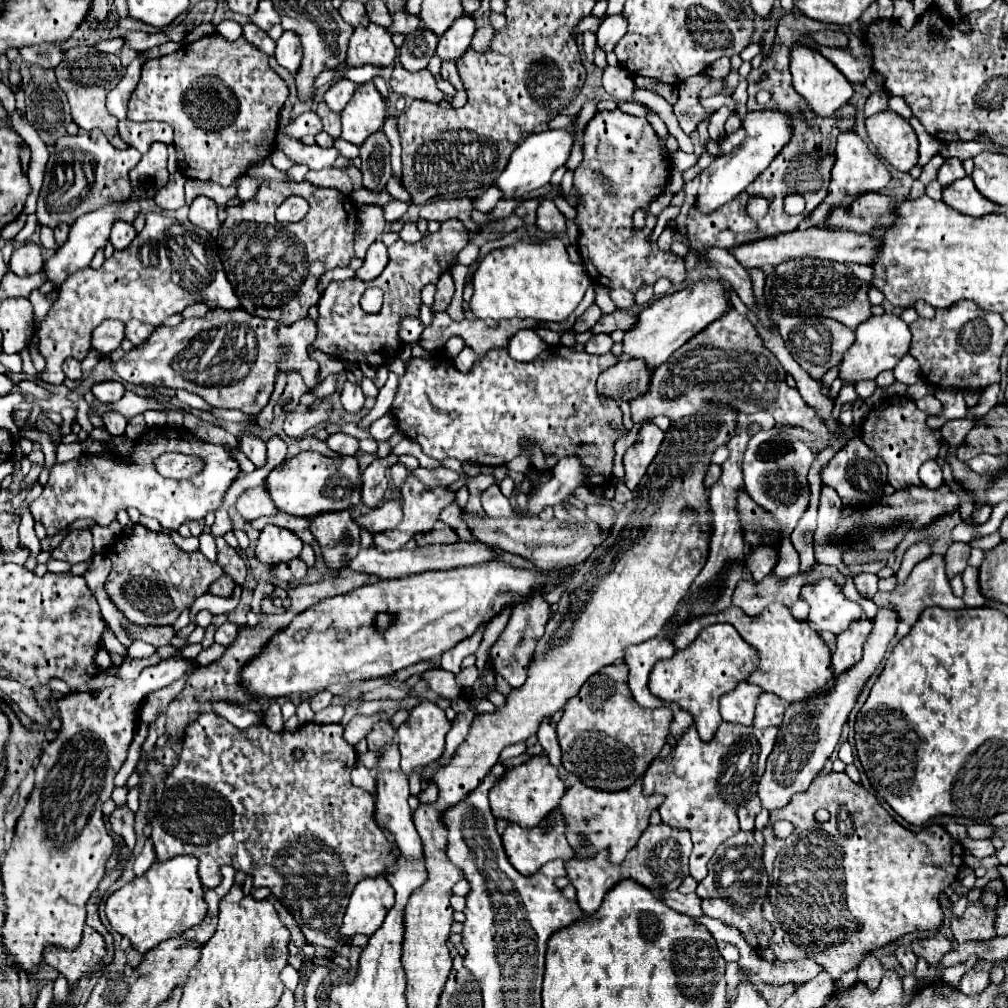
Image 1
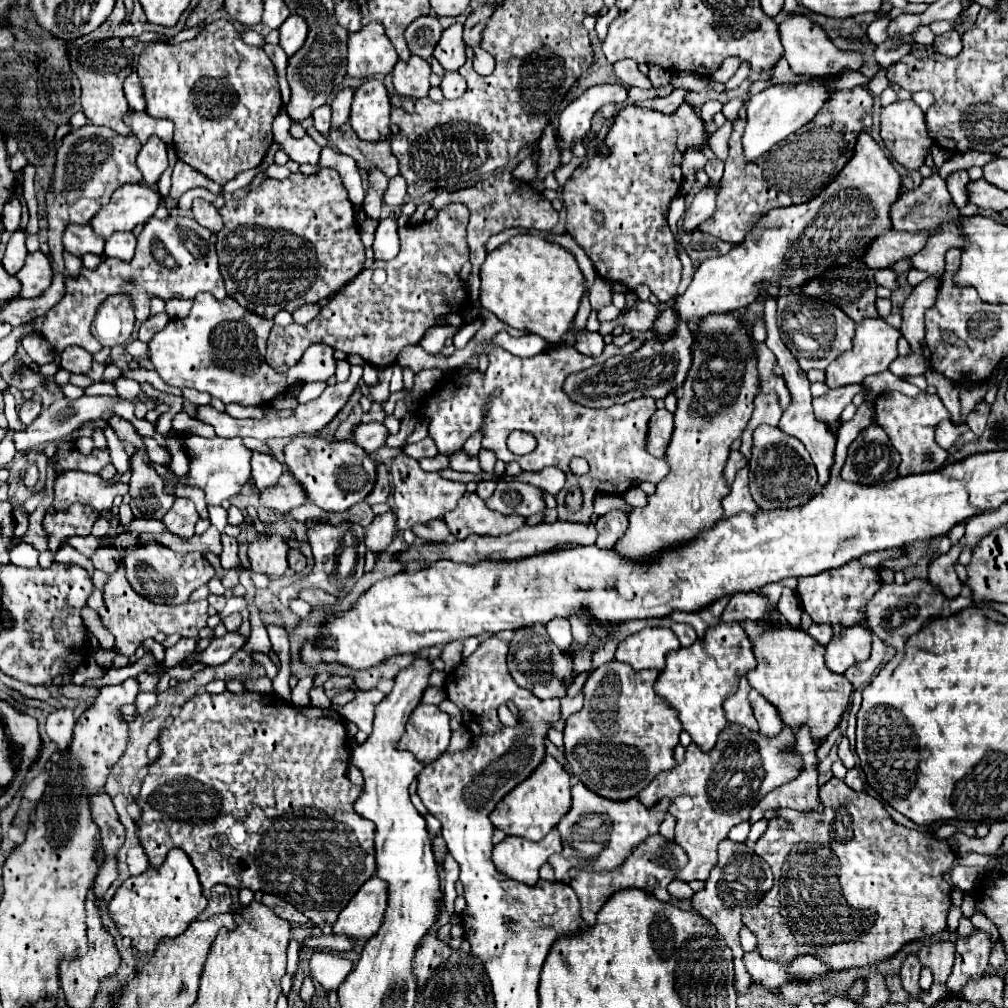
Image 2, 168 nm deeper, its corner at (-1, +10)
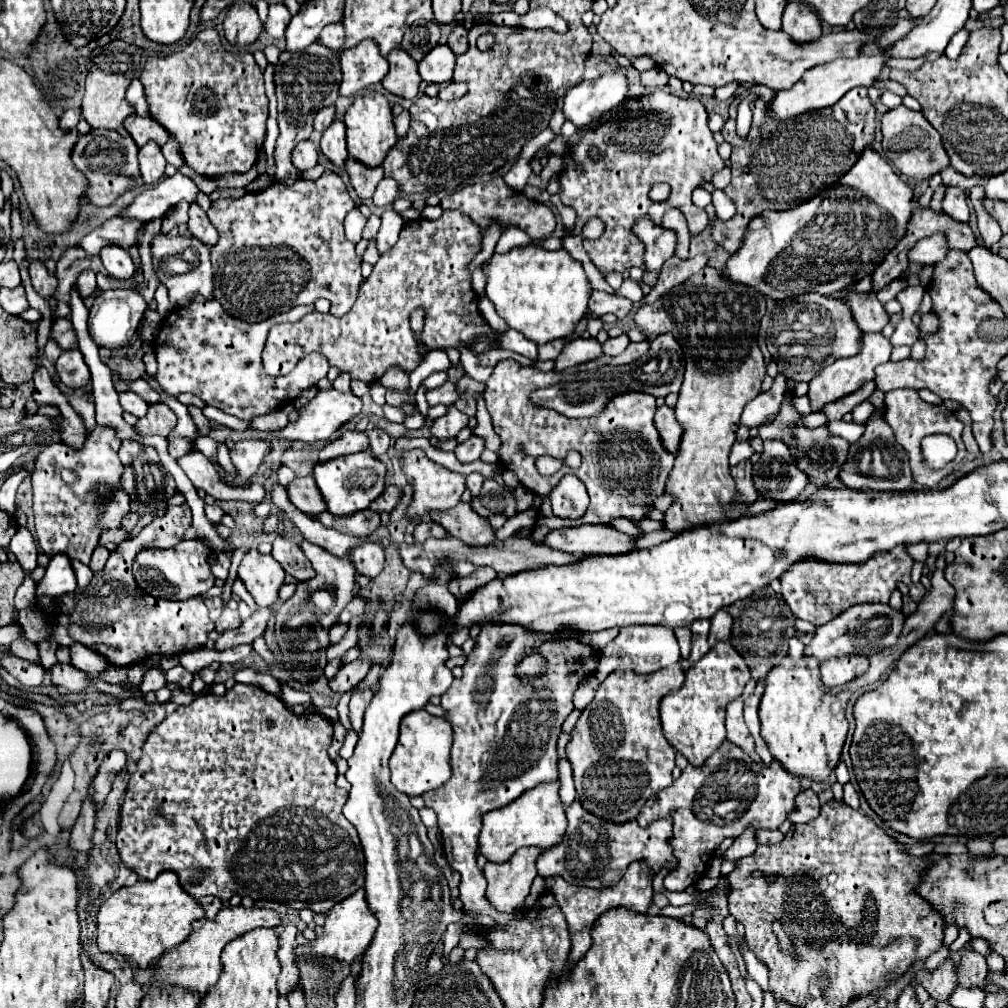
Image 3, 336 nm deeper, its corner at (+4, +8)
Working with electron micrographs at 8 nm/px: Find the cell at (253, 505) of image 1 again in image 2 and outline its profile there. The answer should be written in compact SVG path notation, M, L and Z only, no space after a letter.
M285 468L281 482L273 488L267 488L261 494L261 502L281 514L287 514L289 510L305 504L307 498L303 494L303 486L299 486L299 482L295 482L295 478L291 478L291 472Z

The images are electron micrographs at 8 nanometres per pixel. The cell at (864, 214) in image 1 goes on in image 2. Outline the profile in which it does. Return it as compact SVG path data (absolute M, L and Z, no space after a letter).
M935 146L933 152L931 152L934 161L931 178L925 178L923 184L921 184L921 188L903 192L903 194L899 196L899 200L893 204L893 208L891 208L891 222L893 222L893 228L895 228L895 230L905 230L905 232L935 230L935 228L939 228L939 226L943 226L943 224L957 222L957 220L961 218L959 208L955 208L953 202L951 202L951 196L949 196L949 192L947 192L945 180L941 180L941 176L939 176L939 168L941 168L943 162L949 158L949 154L951 154L949 150Z

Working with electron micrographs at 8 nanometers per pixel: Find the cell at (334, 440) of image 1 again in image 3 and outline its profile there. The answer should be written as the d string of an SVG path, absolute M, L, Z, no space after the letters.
M372 428L366 432L368 438L370 438L370 452L372 456L382 456L386 454L388 446L390 446L390 434L386 430L380 430L380 428Z

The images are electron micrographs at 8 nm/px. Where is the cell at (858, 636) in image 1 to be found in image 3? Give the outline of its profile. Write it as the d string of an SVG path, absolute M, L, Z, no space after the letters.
M842 656L842 658L830 658L820 664L822 682L826 686L840 686L850 682L852 678L864 674L868 670L868 658L866 656Z

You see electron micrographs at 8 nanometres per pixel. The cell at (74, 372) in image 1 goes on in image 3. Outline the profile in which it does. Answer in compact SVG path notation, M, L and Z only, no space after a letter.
M78 350L60 354L60 358L56 360L56 374L68 388L84 388L90 382L90 370L86 368L82 352Z

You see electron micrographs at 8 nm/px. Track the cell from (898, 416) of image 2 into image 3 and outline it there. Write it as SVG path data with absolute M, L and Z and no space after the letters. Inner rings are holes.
M898 388L898 390L892 390L886 394L884 398L884 420L890 424L890 428L894 430L894 436L896 436L896 442L906 450L908 458L910 458L910 466L912 466L912 476L914 476L914 484L918 488L936 488L938 482L948 476L956 462L960 462L964 456L966 456L966 448L962 444L962 422L958 424L958 418L954 416L954 412L950 412L946 406L938 406L938 404L928 404L924 400L920 400L918 392L912 390L912 388ZM928 434L946 434L950 436L956 446L958 446L958 456L956 460L948 462L942 470L930 470L922 464L922 456L920 456L920 440Z

